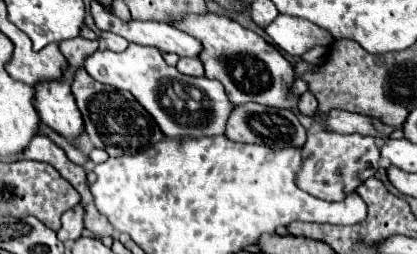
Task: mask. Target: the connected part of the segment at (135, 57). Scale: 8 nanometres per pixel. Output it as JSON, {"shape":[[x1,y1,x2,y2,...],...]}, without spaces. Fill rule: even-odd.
{"shape":[[130,44,126,52,98,50,86,58,86,72,118,90,128,90,156,120,158,128,168,138,204,138,204,136,222,136,226,128,226,118,234,104,226,98,224,86,218,80,206,76,194,78,180,74,174,66,168,66,162,54,156,48,146,48],[204,108,204,112,200,112]]}

